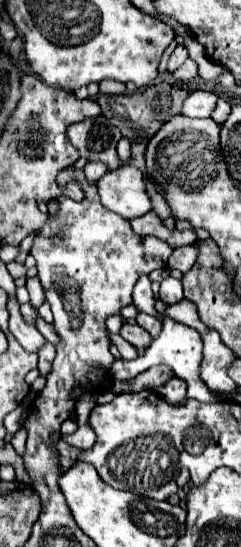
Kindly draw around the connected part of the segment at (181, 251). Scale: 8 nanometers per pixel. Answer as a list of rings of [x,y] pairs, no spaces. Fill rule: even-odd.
[[[182,246],[182,248],[176,248],[168,260],[168,268],[176,268],[180,272],[186,272],[188,268],[194,266],[198,258],[198,248],[196,246]]]

